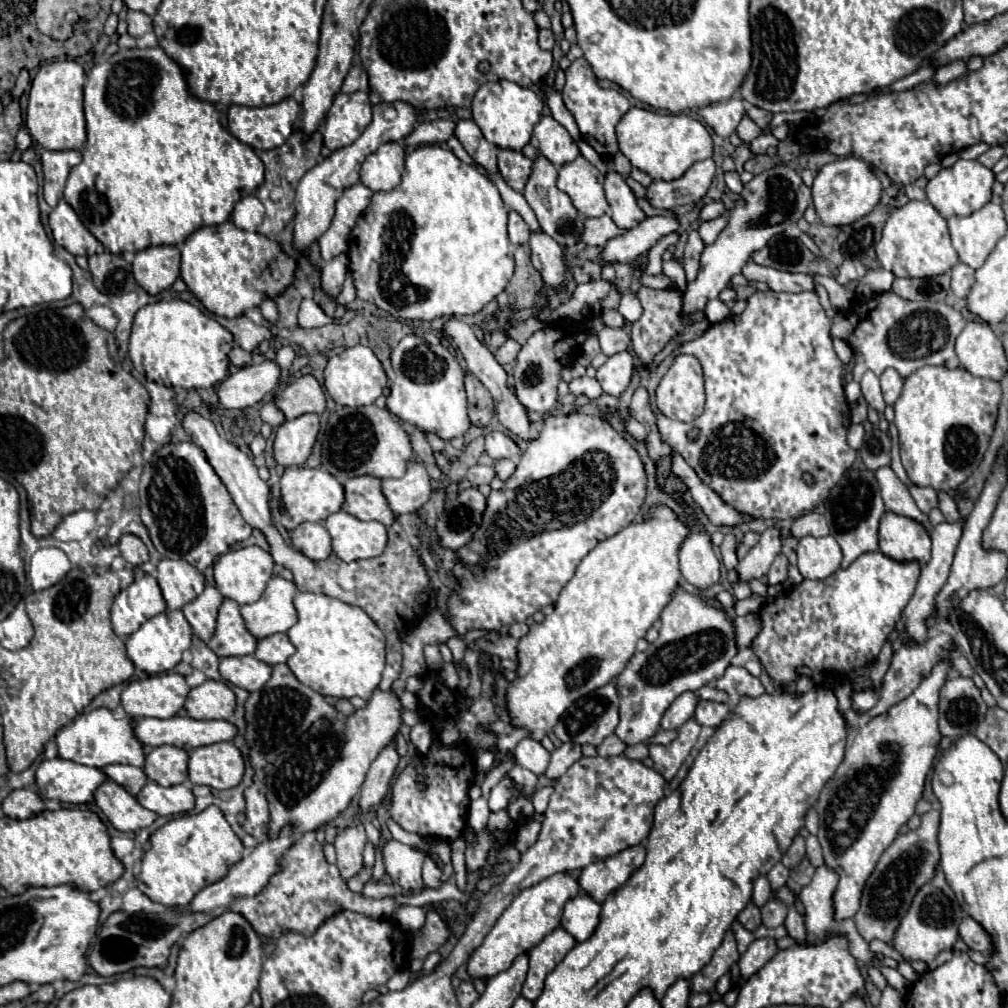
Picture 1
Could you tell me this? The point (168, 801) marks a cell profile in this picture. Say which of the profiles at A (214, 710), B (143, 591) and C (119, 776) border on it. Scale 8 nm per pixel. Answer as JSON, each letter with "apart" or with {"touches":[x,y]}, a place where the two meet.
{"A":"apart","B":"apart","C":{"touches":[142,786]}}

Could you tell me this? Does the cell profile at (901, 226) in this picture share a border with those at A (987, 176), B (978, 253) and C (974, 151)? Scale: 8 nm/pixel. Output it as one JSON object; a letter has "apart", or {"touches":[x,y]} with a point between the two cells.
{"A":{"touches":[937,211]},"B":{"touches":[948,232]},"C":"apart"}

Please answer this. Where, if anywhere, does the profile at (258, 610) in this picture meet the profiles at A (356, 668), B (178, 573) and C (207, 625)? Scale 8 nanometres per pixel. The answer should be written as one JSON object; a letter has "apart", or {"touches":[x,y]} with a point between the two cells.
{"A":{"touches":[296,612]},"B":"apart","C":"apart"}

